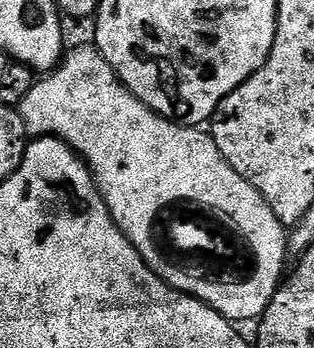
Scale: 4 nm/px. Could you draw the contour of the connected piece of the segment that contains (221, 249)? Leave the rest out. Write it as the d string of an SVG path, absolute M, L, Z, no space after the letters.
M87 44L87 46L75 46L72 50L70 47L64 53L62 62L36 81L35 87L29 91L29 96L25 96L25 100L17 109L19 115L25 120L28 135L60 138L62 142L72 146L76 154L87 163L87 167L95 175L96 183L101 184L103 199L117 228L121 228L121 232L130 240L133 248L137 248L137 252L147 261L147 265L157 277L165 280L175 290L192 294L194 298L201 300L206 306L211 306L220 316L228 318L233 324L251 321L254 323L262 318L265 308L271 303L273 296L284 281L285 271L288 269L287 261L289 261L288 227L283 226L281 220L277 220L277 216L273 216L273 208L269 208L265 196L261 196L261 192L257 192L257 188L253 188L253 184L249 184L249 180L245 180L241 176L237 176L237 172L233 172L229 160L225 160L225 156L221 156L221 148L217 148L215 139L206 129L198 126L184 126L170 117L162 118L157 111L150 110L147 106L150 105L144 99L129 92L129 88L119 79L117 72L109 64L109 60L105 60L105 56L101 56L99 49L93 44Z

